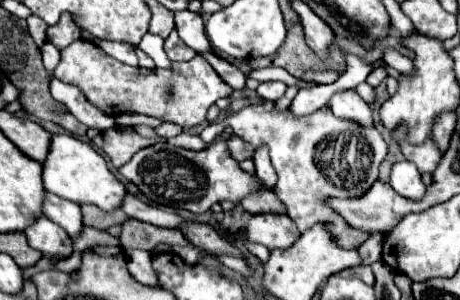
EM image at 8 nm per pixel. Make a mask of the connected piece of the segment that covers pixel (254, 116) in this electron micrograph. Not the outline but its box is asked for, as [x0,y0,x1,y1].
[225,102,387,248]

